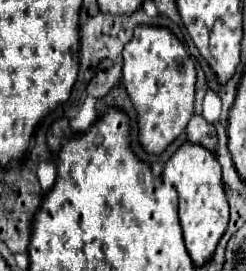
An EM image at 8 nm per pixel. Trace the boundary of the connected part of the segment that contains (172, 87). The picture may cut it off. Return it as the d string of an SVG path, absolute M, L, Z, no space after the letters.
M140 25L134 31L132 41L124 47L124 73L122 73L124 87L138 111L138 125L140 125L140 143L148 153L162 153L188 125L194 113L194 81L196 71L194 63L188 57L182 43L176 35L166 27L148 27Z

